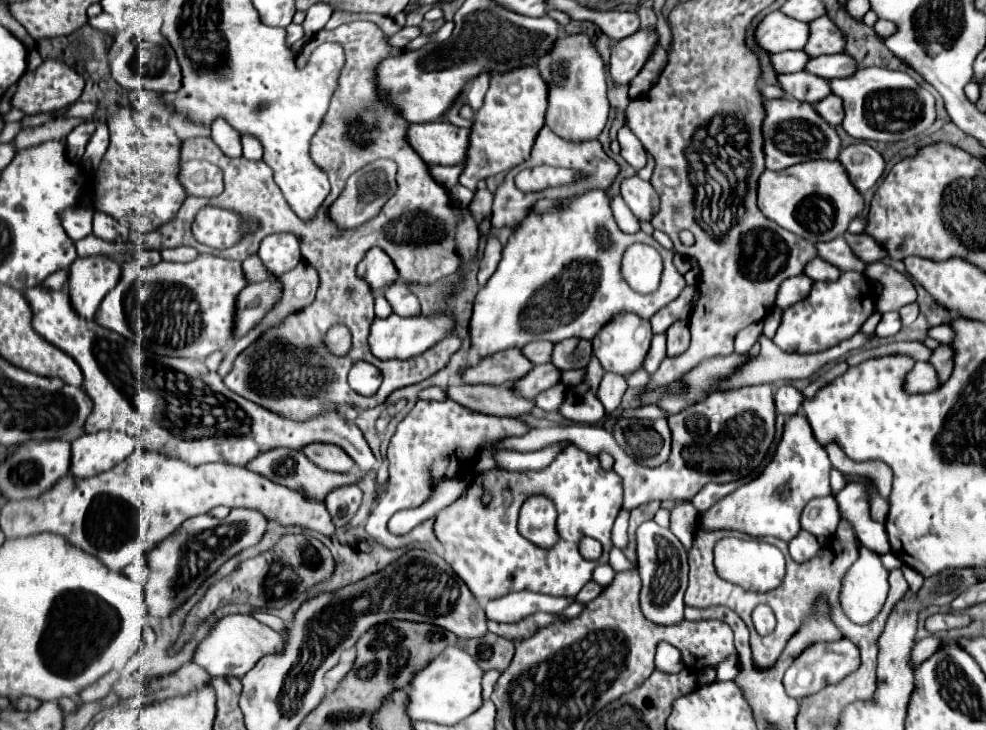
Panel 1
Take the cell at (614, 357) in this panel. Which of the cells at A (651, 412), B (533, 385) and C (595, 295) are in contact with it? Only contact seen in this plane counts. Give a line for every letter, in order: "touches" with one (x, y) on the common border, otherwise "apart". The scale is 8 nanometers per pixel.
A: apart
B: apart
C: touches (616, 314)

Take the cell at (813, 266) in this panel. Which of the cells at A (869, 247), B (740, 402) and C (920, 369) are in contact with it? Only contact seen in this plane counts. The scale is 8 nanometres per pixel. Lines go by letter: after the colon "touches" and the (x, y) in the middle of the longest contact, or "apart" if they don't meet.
A: apart
B: apart
C: apart

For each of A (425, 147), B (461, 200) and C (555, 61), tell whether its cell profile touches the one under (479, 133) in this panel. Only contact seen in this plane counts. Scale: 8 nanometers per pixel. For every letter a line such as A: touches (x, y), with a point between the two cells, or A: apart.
A: touches (467, 146)
B: touches (466, 187)
C: touches (547, 91)

